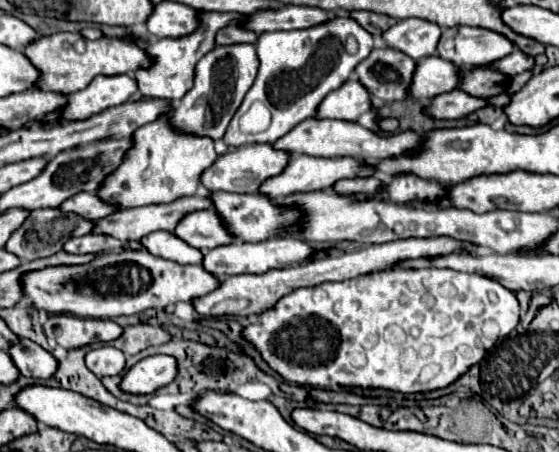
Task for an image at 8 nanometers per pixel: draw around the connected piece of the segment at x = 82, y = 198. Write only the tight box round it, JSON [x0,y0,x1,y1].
[60,193,120,221]

